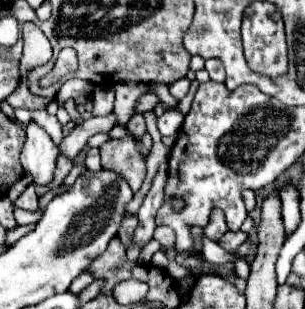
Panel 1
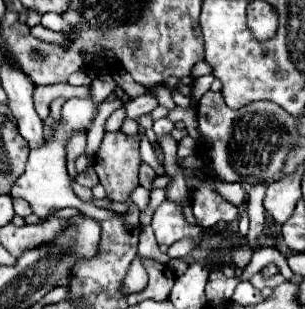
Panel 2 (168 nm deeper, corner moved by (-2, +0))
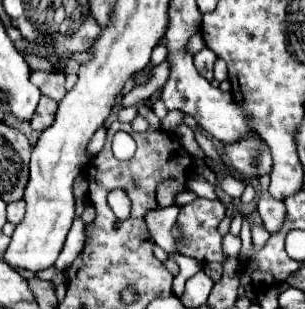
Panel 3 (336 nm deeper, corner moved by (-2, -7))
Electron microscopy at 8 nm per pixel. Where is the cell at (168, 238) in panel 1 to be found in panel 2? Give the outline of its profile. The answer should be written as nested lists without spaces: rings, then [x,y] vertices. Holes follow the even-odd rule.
[[[181,239],[181,241],[177,241],[177,243],[173,243],[171,247],[169,247],[169,251],[167,251],[167,255],[171,257],[171,259],[181,259],[181,257],[187,257],[191,251],[189,251],[189,239]]]

